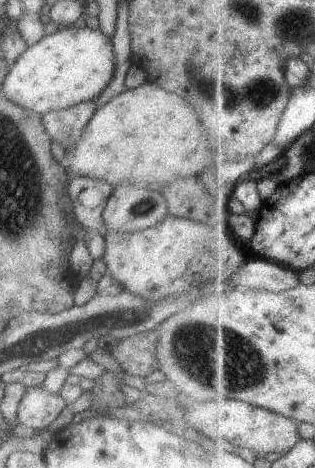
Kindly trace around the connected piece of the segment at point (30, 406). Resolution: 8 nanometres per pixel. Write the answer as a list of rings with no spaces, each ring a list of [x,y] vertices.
[[[47,383],[26,387],[17,406],[17,423],[28,429],[44,429],[56,419],[66,402],[60,393],[46,391]]]

